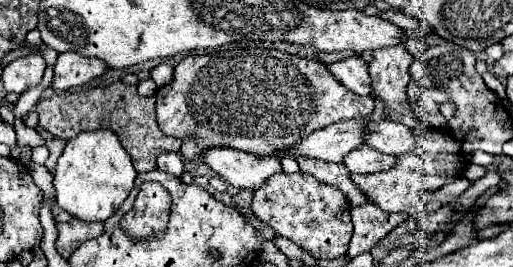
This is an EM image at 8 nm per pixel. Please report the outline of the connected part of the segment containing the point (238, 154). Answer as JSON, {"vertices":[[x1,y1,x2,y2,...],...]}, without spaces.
{"vertices":[[208,148,202,154,202,162,236,188,258,190,272,174,282,172,280,160,274,156,260,158,232,148]]}

